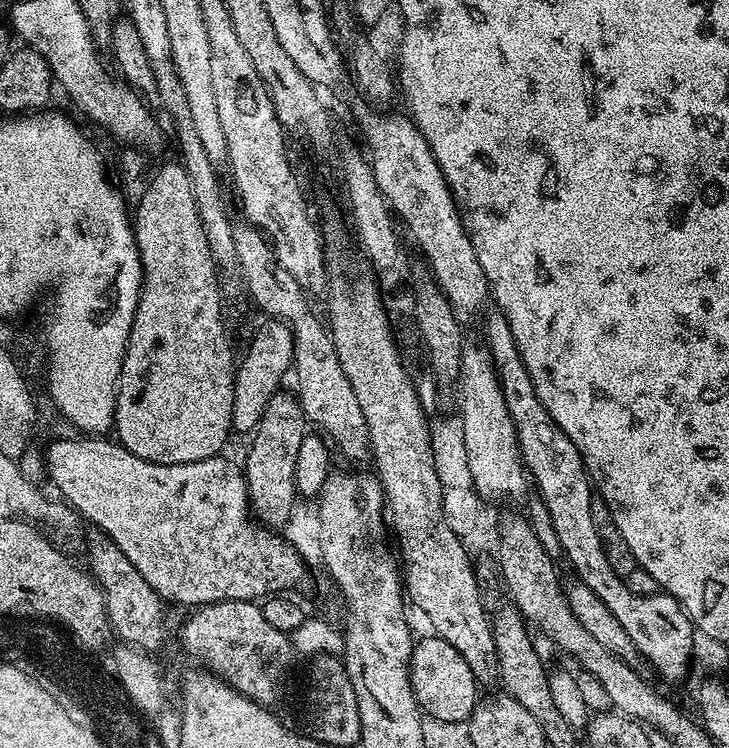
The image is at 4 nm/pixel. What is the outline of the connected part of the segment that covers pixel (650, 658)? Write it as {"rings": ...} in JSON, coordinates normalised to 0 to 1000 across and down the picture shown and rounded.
{"rings":[[[717,511],[708,515],[691,515],[691,531],[694,532],[694,548],[702,556],[702,568],[708,572],[708,591],[713,595],[713,612],[722,627],[723,635],[735,640],[734,656],[746,668],[754,693],[759,694],[759,706],[764,711],[765,725],[776,749],[785,753],[785,759],[791,765],[794,779],[809,783],[820,799],[848,826],[848,833],[864,848],[864,858],[881,874],[881,880],[889,884],[890,894],[901,898],[911,909],[933,909],[944,898],[944,886],[949,882],[949,850],[952,852],[952,836],[938,820],[933,803],[915,794],[898,797],[877,797],[866,791],[860,779],[834,753],[829,731],[823,729],[823,718],[818,715],[818,705],[812,697],[812,670],[815,652],[809,646],[807,627],[801,624],[801,610],[787,596],[782,584],[763,568],[753,551],[746,547],[746,540],[738,532],[735,517],[728,511]]]}

